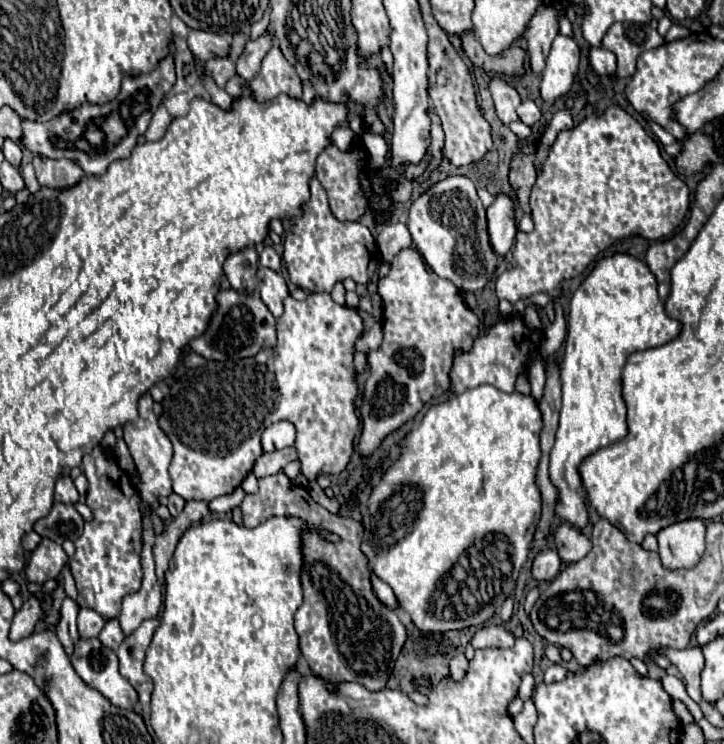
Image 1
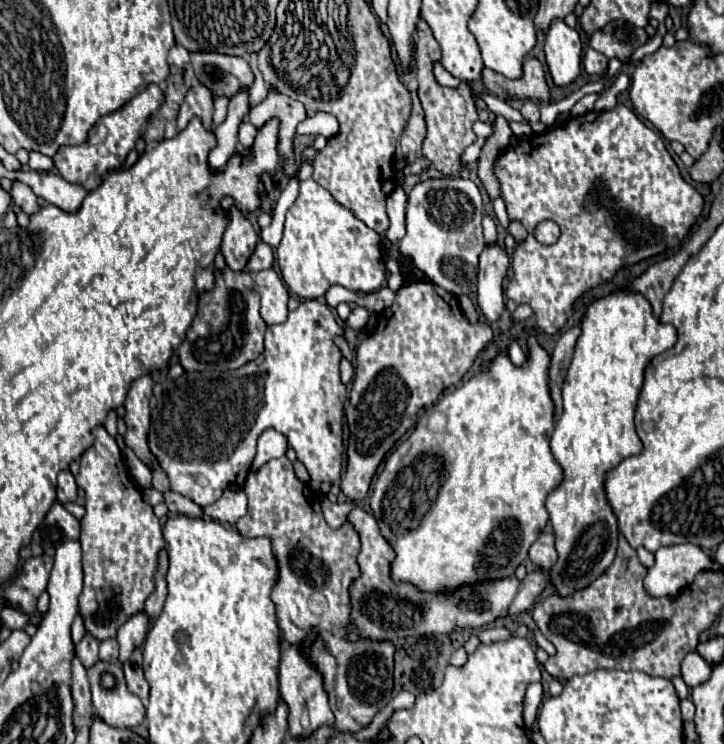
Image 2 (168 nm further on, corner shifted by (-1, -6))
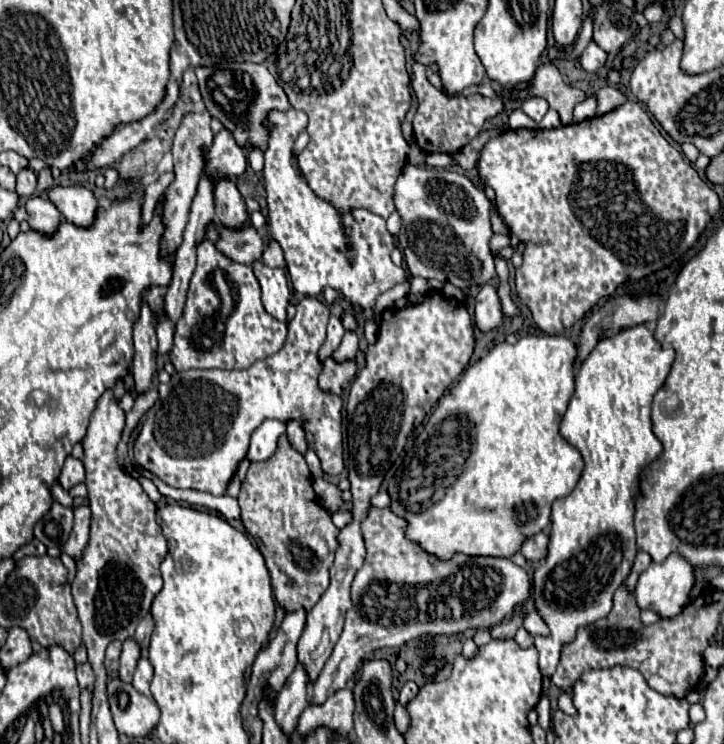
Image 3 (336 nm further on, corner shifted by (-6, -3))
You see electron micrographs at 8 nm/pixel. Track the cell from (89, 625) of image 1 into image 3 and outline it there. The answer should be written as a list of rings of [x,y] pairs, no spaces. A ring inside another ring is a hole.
[[[90,663],[78,665],[78,667],[76,667],[76,675],[78,675],[78,685],[80,685],[80,689],[88,689],[88,691],[94,689],[94,673],[92,673]]]

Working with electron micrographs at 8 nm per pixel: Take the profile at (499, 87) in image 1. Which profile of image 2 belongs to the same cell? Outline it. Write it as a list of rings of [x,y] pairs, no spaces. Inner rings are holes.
[[[509,120],[509,128],[511,128],[511,132],[517,138],[529,138],[533,134],[533,130],[531,130],[531,126],[527,122],[513,122],[513,120]]]

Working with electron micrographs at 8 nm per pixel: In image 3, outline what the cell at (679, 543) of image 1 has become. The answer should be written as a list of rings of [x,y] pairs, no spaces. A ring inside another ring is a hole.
[[[672,553],[664,563],[650,563],[650,567],[644,573],[640,573],[634,597],[642,611],[650,609],[656,615],[660,615],[662,619],[672,619],[688,605],[688,601],[690,601],[688,593],[690,593],[692,585],[694,585],[692,565],[684,557]]]

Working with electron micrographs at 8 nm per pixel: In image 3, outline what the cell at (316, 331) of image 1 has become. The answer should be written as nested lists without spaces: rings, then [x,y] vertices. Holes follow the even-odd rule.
[[[304,297],[296,305],[296,317],[288,323],[288,339],[286,345],[272,357],[256,361],[248,369],[222,371],[222,369],[206,369],[206,371],[182,371],[174,373],[168,385],[160,385],[160,397],[152,409],[146,413],[146,421],[142,423],[140,435],[134,441],[134,459],[154,471],[162,481],[178,489],[196,489],[208,491],[212,495],[224,495],[230,477],[236,473],[238,463],[246,457],[250,435],[264,419],[304,419],[306,433],[316,449],[322,469],[328,475],[340,475],[344,469],[342,461],[342,399],[332,393],[324,393],[318,389],[318,373],[322,365],[318,361],[318,349],[326,339],[326,323],[328,323],[328,307],[324,307],[314,297]],[[214,385],[228,393],[228,397],[214,397]]]

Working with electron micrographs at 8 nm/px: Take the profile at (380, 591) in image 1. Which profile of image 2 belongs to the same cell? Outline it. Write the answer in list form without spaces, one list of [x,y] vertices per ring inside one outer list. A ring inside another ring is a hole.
[[[353,508],[347,516],[355,526],[361,538],[361,552],[357,556],[357,564],[361,568],[361,576],[351,586],[351,602],[353,602],[353,620],[355,632],[349,640],[357,640],[361,636],[369,636],[373,640],[397,640],[403,636],[415,634],[447,634],[453,630],[465,628],[481,628],[495,618],[507,614],[519,614],[533,606],[537,596],[551,584],[551,578],[545,570],[537,568],[525,576],[525,580],[517,580],[509,576],[505,580],[481,582],[475,586],[461,588],[453,594],[423,594],[411,584],[395,584],[389,578],[389,564],[395,558],[389,542],[381,536],[375,518],[361,508]]]

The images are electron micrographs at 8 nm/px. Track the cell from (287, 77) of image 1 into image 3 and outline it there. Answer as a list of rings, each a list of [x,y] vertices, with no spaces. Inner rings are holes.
[[[296,109],[272,111],[268,123],[274,125],[268,151],[264,153],[268,233],[272,239],[280,241],[284,249],[294,289],[302,295],[320,295],[322,289],[330,285],[342,291],[354,307],[374,309],[380,293],[408,281],[408,273],[390,259],[394,239],[386,229],[386,221],[366,209],[354,209],[340,217],[328,201],[312,193],[306,179],[300,175],[296,157],[292,155],[292,145],[298,133],[306,129],[306,113]],[[348,243],[352,249],[346,247]]]

